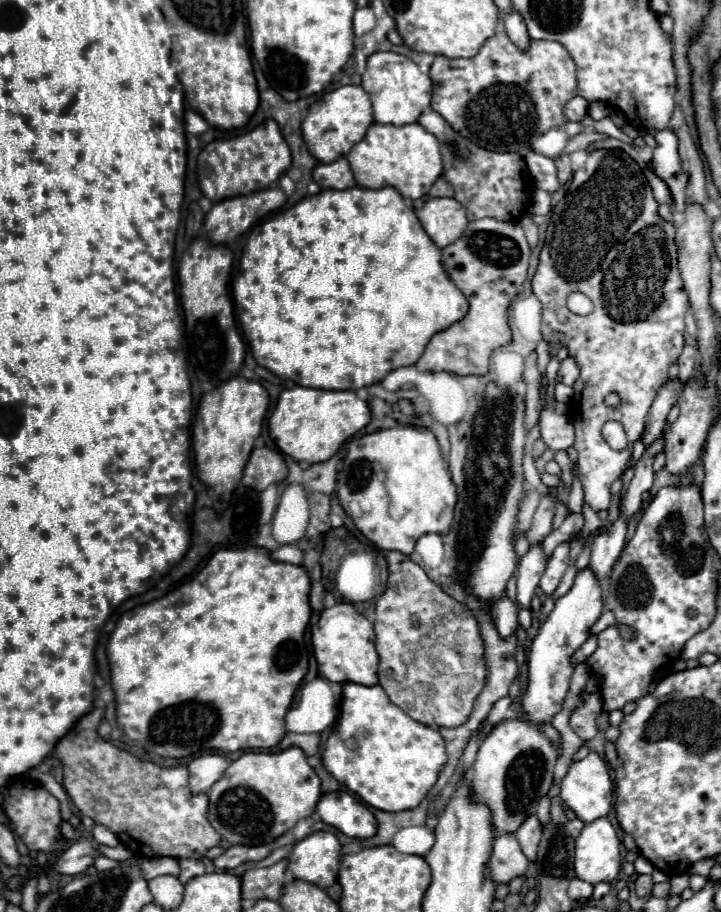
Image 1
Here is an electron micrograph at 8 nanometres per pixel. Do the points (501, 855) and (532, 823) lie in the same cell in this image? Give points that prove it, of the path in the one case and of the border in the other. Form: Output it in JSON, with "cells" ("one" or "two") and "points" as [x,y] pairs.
{"cells":"two","points":[[515,835],[518,839],[518,842],[520,843],[520,848],[522,849],[524,856],[526,856],[526,858],[529,860],[529,863]]}

